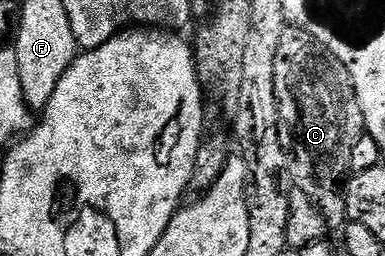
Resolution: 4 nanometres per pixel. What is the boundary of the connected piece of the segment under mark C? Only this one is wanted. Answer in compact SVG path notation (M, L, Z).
M290 26L282 34L278 58L274 58L274 90L278 98L280 145L288 159L287 179L296 183L293 184L295 191L306 194L320 207L329 233L343 233L345 224L349 223L342 189L350 172L350 154L354 154L358 138L366 134L362 106L358 106L354 82L340 58L330 54L330 50L326 50L326 46L322 46L314 34L306 34L306 30Z

